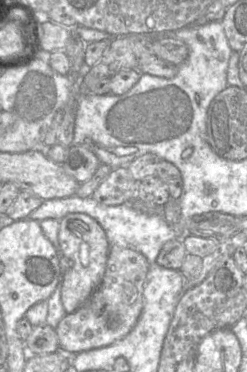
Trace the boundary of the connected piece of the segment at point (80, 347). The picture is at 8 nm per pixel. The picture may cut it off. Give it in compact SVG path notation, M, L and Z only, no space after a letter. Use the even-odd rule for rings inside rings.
M110 245L105 273L99 287L78 309L67 313L55 328L59 348L69 356L100 348L125 337L135 326L143 309L143 291L149 263L131 247Z

